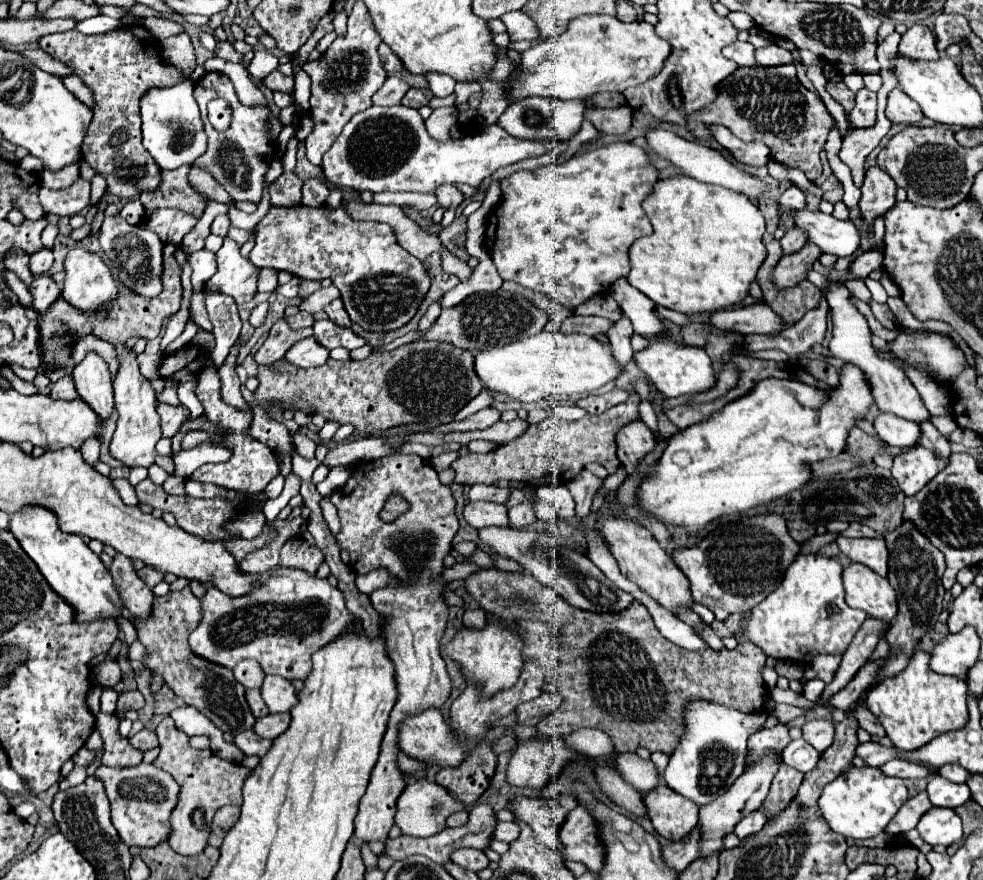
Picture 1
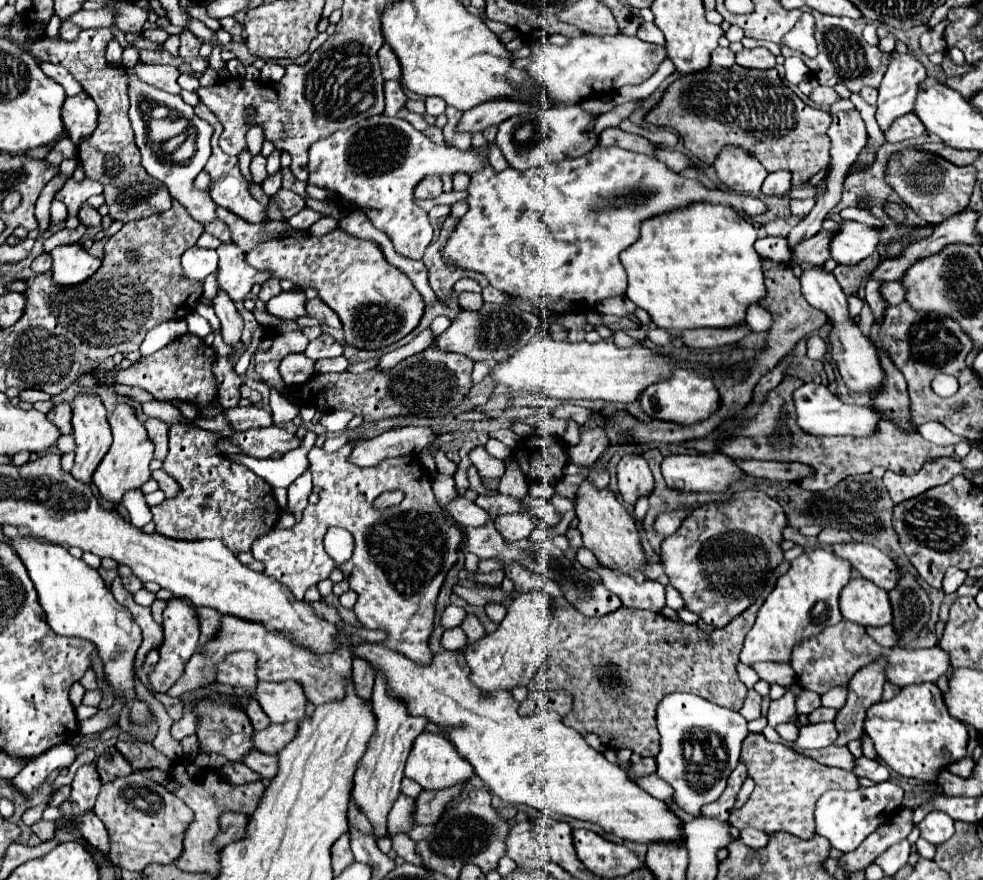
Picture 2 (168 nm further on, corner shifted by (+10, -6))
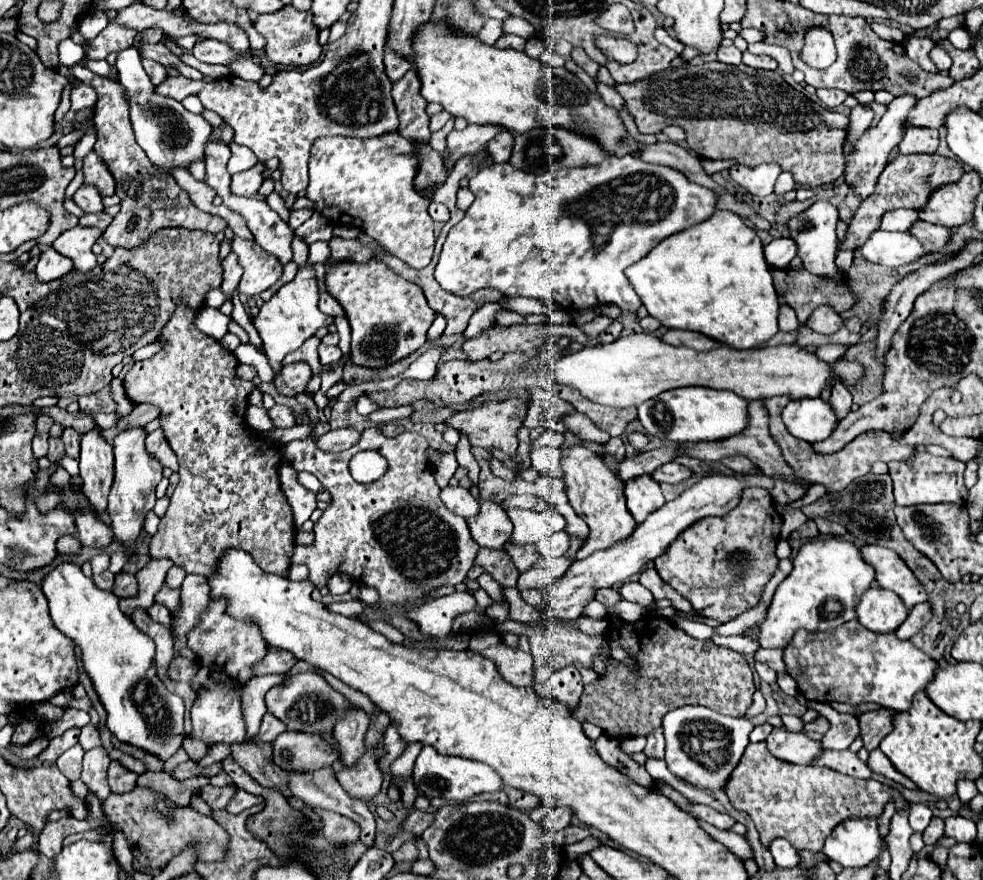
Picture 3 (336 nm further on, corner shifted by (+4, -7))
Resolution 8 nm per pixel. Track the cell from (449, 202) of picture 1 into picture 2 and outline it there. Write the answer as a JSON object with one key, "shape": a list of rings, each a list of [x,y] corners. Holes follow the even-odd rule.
{"shape":[[[427,176],[423,178],[417,188],[415,188],[415,198],[425,200],[425,198],[437,198],[443,192],[441,188],[441,178],[439,176]]]}

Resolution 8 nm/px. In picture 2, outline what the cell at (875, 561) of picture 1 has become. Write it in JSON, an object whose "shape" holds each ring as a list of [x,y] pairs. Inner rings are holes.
{"shape":[[[859,542],[833,544],[833,552],[849,560],[865,580],[875,582],[887,592],[893,590],[899,582],[899,568],[895,566],[895,562],[871,544],[859,544]]]}

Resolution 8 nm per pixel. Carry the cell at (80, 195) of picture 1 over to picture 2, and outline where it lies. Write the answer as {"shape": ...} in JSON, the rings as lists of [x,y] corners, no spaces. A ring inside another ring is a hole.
{"shape":[[[85,176],[81,182],[75,182],[73,178],[69,178],[69,180],[65,182],[65,186],[57,192],[55,198],[67,204],[69,214],[77,214],[79,206],[81,206],[89,196],[95,196],[95,194],[103,194],[101,182],[91,180],[91,178]]]}

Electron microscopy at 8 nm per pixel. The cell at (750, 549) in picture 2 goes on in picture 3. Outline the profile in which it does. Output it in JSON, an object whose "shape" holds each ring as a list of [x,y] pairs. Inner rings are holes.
{"shape":[[[747,487],[727,517],[705,517],[693,523],[653,563],[657,573],[693,605],[695,613],[727,623],[761,601],[761,593],[779,565],[775,555],[779,531],[781,515],[769,491]]]}

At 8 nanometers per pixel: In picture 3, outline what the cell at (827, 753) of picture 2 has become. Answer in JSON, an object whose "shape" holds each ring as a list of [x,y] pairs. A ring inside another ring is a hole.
{"shape":[[[785,727],[771,731],[767,737],[767,747],[777,759],[799,765],[811,765],[811,761],[823,751],[819,741],[809,739],[805,733],[789,733]]]}

